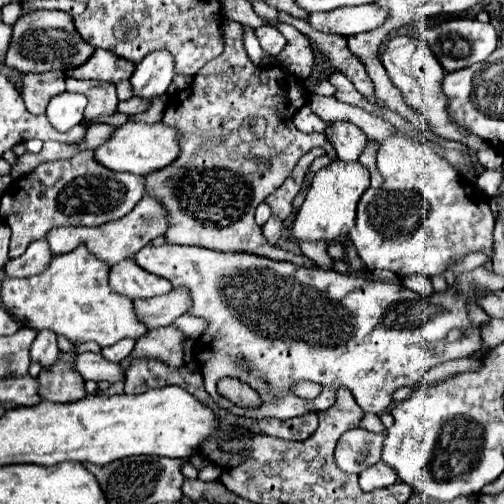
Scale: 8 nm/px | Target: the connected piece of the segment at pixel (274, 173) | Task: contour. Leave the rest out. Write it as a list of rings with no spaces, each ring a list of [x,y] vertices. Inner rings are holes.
[[[220,18],[220,26],[224,52],[204,64],[194,82],[184,92],[170,96],[166,104],[162,122],[178,130],[182,140],[180,156],[168,164],[168,168],[144,176],[146,194],[160,200],[168,210],[166,242],[194,244],[224,252],[250,252],[304,268],[316,268],[314,260],[270,244],[262,228],[254,222],[254,210],[290,176],[296,160],[312,148],[324,148],[332,162],[336,162],[338,156],[324,134],[304,134],[292,124],[292,116],[308,100],[298,78],[280,66],[258,68],[248,64],[250,58],[244,48],[242,26],[228,18]],[[240,64],[248,64],[246,86],[240,86]],[[252,88],[258,90],[258,96],[256,110],[248,118],[248,108],[240,108],[240,102],[244,102],[240,92],[252,92]],[[288,102],[290,118],[280,118],[280,110],[286,108]]]

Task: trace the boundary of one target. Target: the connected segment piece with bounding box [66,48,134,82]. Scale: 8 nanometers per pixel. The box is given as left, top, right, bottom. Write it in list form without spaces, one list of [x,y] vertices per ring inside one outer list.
[[[96,48],[94,54],[80,66],[66,72],[66,76],[72,78],[84,78],[84,80],[104,80],[104,82],[120,82],[128,80],[134,72],[134,64],[128,60],[120,60],[108,50]]]

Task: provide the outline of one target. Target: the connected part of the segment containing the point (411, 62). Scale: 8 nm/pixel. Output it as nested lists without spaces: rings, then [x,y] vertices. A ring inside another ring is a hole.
[[[394,36],[382,52],[382,64],[410,108],[416,108],[416,112],[420,112],[422,116],[448,116],[446,96],[442,94],[440,88],[444,70],[440,68],[438,60],[434,58],[434,54],[426,44],[422,44],[418,38],[412,36]]]

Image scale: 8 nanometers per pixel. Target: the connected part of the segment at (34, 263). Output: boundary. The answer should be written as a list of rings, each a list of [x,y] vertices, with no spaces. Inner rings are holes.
[[[36,240],[26,248],[22,256],[8,260],[8,264],[4,266],[4,276],[26,278],[26,276],[40,274],[48,266],[50,258],[52,258],[52,252],[48,244],[44,240]]]

